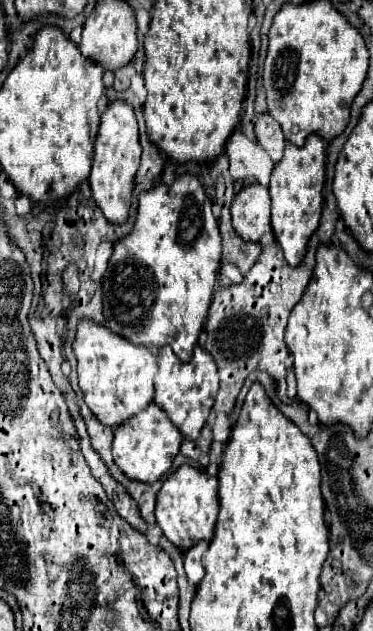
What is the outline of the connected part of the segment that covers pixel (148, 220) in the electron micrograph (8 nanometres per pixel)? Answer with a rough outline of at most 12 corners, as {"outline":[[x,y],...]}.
{"outline":[[197,176],[141,192],[105,326],[187,362],[221,266]]}

